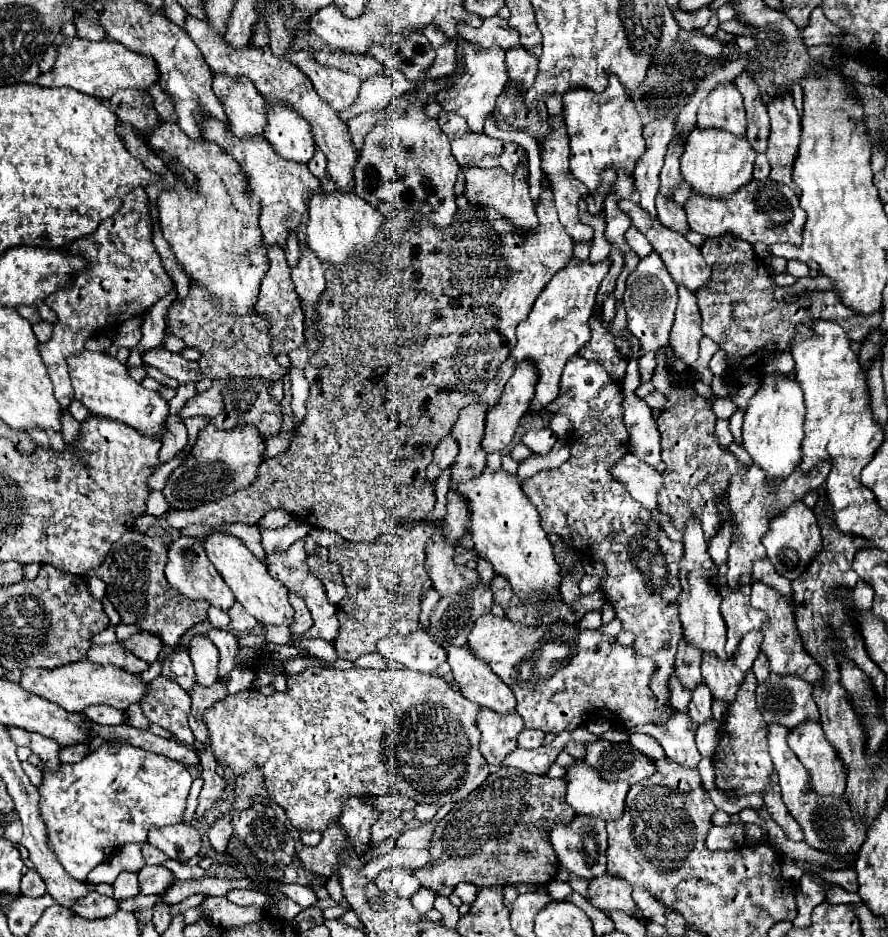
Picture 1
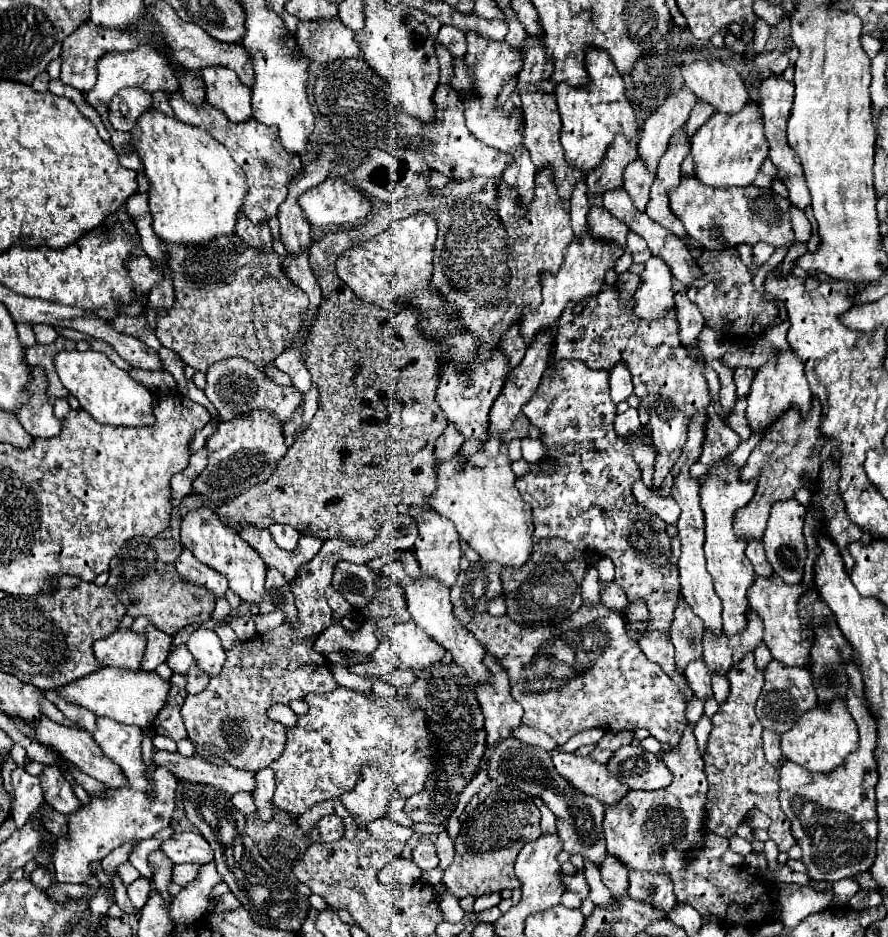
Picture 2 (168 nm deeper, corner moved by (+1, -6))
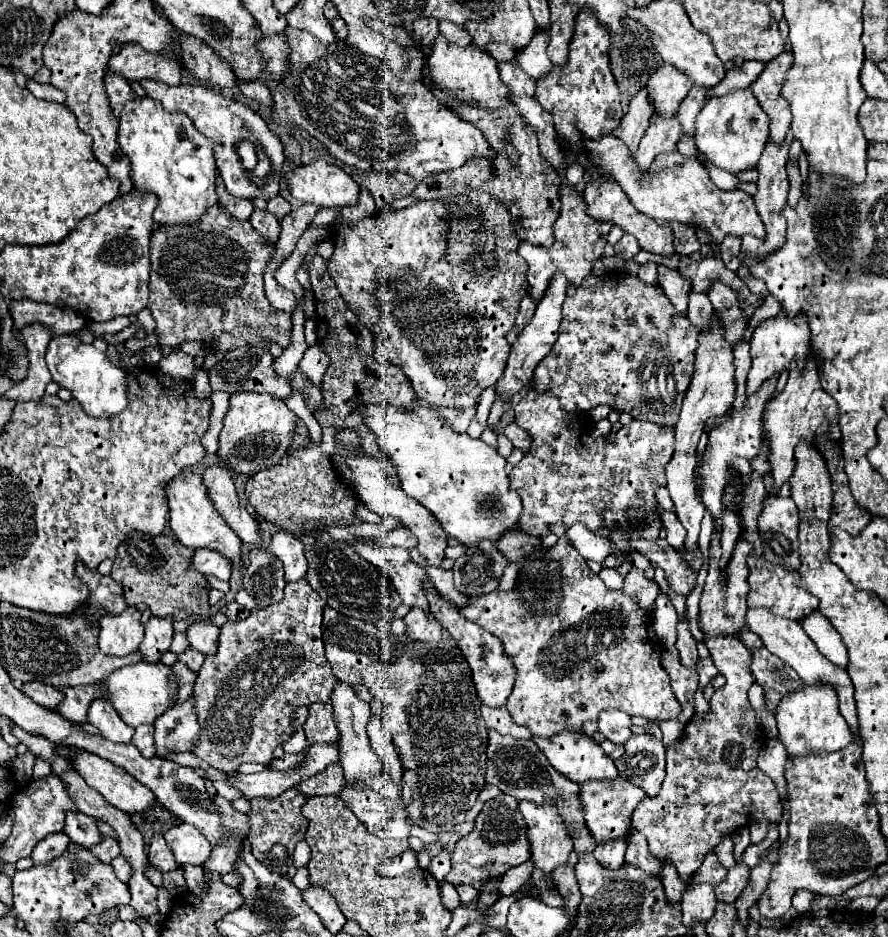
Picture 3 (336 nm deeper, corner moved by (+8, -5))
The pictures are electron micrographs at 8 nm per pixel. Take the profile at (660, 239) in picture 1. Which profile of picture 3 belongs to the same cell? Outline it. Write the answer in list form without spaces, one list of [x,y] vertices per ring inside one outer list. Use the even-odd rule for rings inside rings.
[[[600,176],[600,178],[596,178],[596,180],[590,180],[590,182],[586,184],[586,188],[584,188],[584,202],[586,202],[588,216],[592,216],[592,218],[598,220],[598,222],[600,222],[600,220],[602,220],[602,222],[612,222],[612,224],[620,226],[626,234],[636,236],[636,240],[638,240],[638,244],[640,244],[642,250],[646,250],[646,252],[656,252],[656,254],[660,254],[660,256],[672,256],[672,254],[674,254],[672,228],[670,228],[668,224],[658,224],[656,220],[652,220],[652,218],[648,218],[646,214],[638,212],[638,210],[630,204],[630,200],[628,200],[628,196],[624,194],[624,190],[622,190],[616,182],[612,182],[612,178]]]

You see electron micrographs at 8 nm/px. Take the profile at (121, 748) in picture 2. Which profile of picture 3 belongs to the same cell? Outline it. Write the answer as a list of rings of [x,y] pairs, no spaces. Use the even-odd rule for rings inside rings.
[[[104,688],[96,696],[96,700],[92,702],[90,712],[88,712],[88,720],[90,720],[90,724],[94,724],[94,726],[100,728],[102,738],[106,738],[106,740],[112,740],[112,742],[130,742],[132,736],[134,736],[134,728],[128,726],[118,716],[118,712],[114,710],[112,702],[108,700],[108,694],[106,694]]]

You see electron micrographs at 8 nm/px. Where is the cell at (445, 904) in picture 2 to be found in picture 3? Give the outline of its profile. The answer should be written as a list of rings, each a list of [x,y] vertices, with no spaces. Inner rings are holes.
[[[442,882],[442,884],[440,884],[440,892],[442,892],[442,902],[444,902],[444,906],[446,906],[450,912],[460,906],[458,892],[456,892],[456,888],[454,888],[450,882]]]

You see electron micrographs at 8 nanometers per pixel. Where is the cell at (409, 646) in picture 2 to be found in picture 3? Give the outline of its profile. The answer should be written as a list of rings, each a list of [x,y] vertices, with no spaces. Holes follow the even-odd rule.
[[[412,608],[404,618],[408,630],[406,634],[420,640],[420,642],[440,642],[442,638],[442,624],[436,620],[434,614],[426,614],[420,608]]]

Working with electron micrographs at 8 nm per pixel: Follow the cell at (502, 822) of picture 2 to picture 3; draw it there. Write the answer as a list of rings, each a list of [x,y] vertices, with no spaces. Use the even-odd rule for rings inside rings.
[[[500,794],[484,804],[480,816],[476,818],[476,828],[472,830],[472,834],[464,836],[456,844],[456,850],[452,852],[452,870],[446,876],[446,880],[454,886],[468,884],[480,890],[484,880],[496,874],[504,874],[508,868],[526,862],[530,856],[532,852],[528,846],[526,822],[518,810],[518,800],[508,794],[506,798],[502,798]]]

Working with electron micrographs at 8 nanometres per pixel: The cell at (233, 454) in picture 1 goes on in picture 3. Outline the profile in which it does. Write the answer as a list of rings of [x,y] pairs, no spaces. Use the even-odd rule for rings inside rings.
[[[236,392],[230,396],[230,408],[224,418],[224,428],[220,432],[218,458],[236,474],[256,474],[280,462],[292,444],[298,418],[286,406],[284,400],[270,394],[256,392]]]

